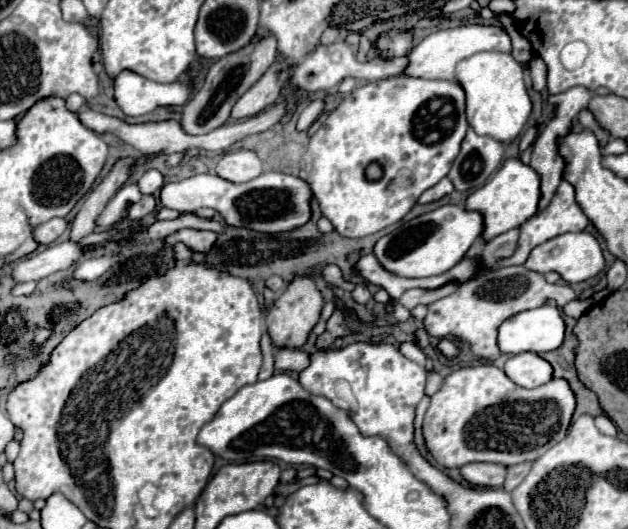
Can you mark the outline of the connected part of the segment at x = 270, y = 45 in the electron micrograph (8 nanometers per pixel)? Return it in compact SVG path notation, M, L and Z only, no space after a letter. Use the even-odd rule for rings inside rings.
M254 35L246 47L218 59L208 69L204 87L196 93L196 97L190 103L186 103L184 113L182 113L182 129L190 135L202 135L202 133L210 133L218 129L220 125L224 125L230 117L230 109L234 101L238 101L238 97L254 81L258 81L258 77L262 77L262 73L274 63L274 59L276 59L276 37L274 35L264 35L264 37Z

